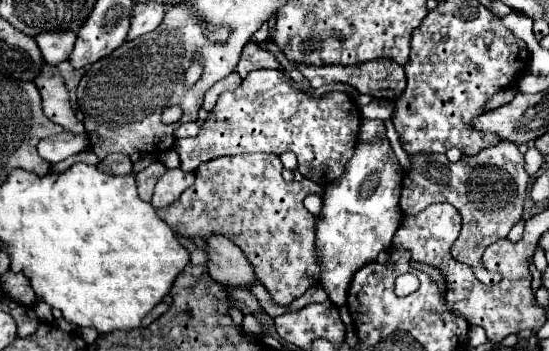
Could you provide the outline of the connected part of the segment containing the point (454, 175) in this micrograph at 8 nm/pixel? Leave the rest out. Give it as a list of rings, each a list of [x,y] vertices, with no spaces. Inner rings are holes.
[[[499,141],[495,147],[481,149],[477,155],[463,155],[457,163],[449,163],[445,155],[411,155],[413,167],[403,177],[401,209],[405,215],[417,215],[433,203],[449,203],[463,217],[461,239],[451,247],[451,255],[473,267],[479,281],[495,285],[499,273],[485,271],[481,265],[481,255],[487,245],[507,237],[511,227],[521,221],[525,191],[529,175],[525,171],[525,157],[513,141]]]

